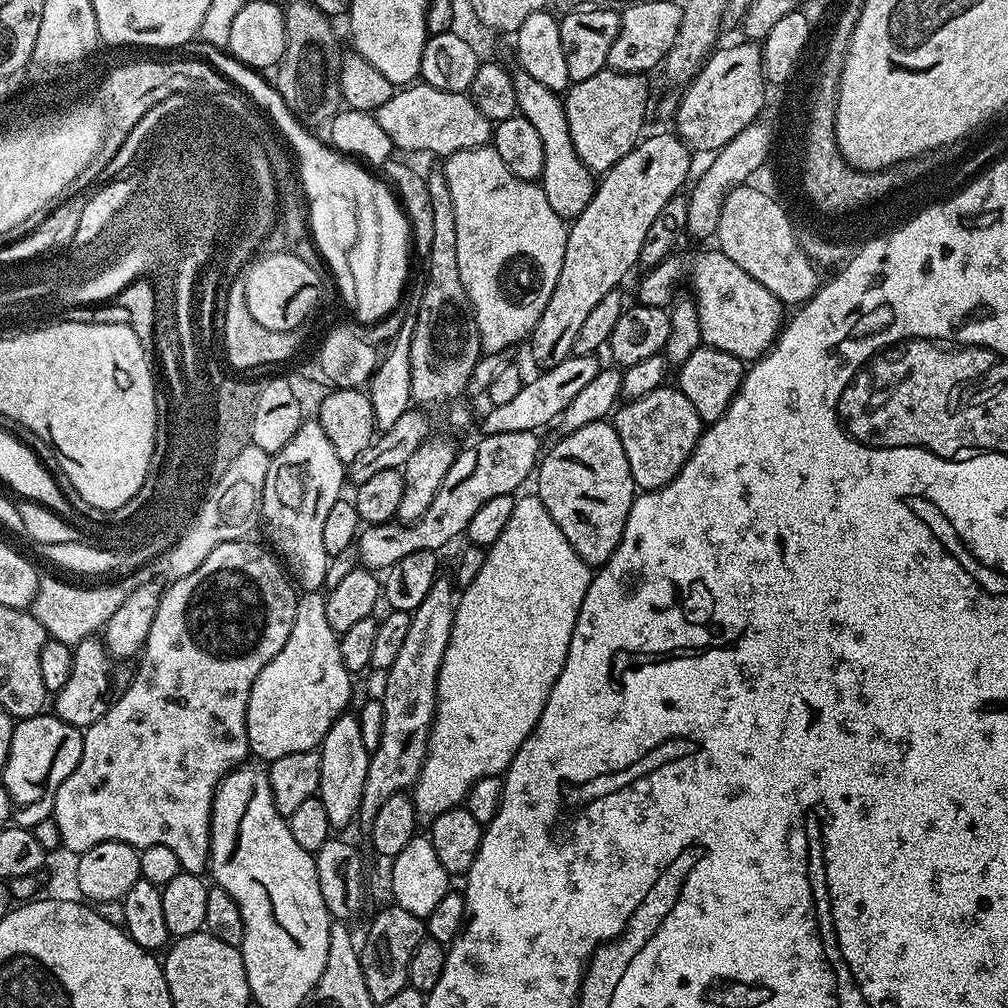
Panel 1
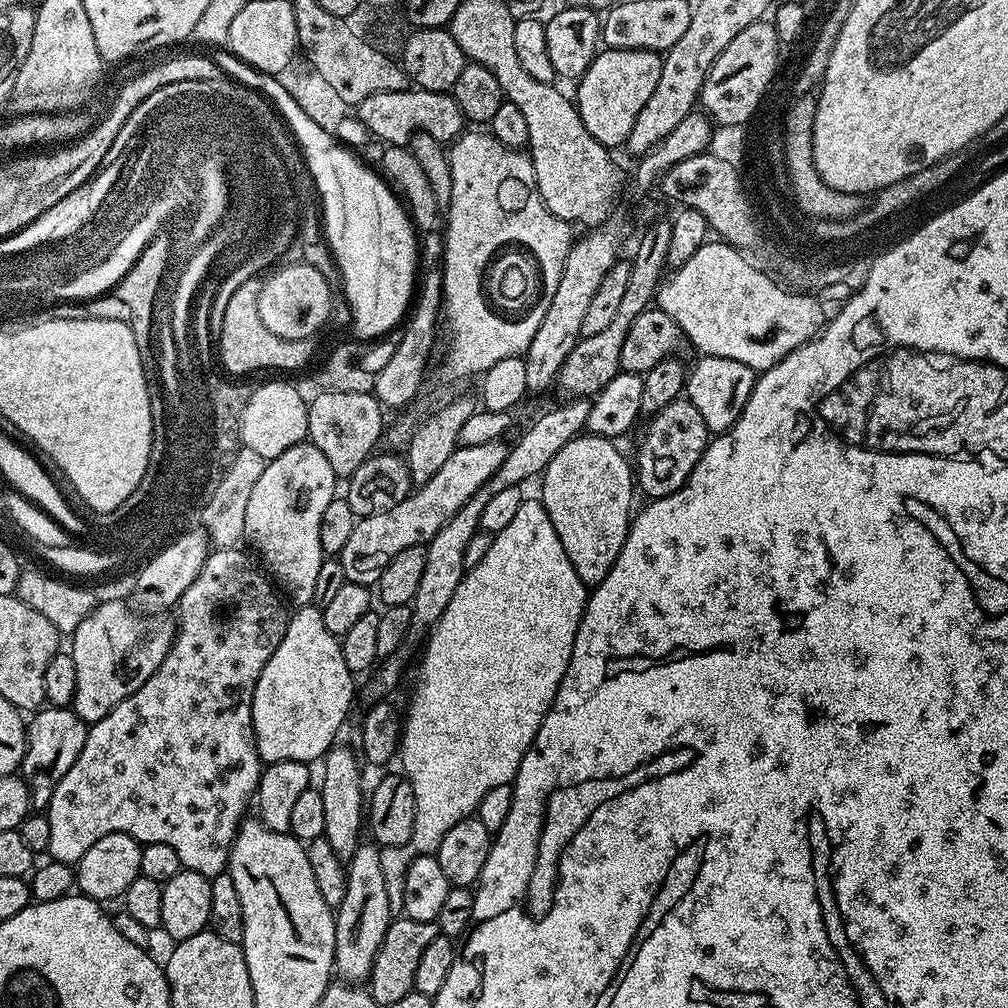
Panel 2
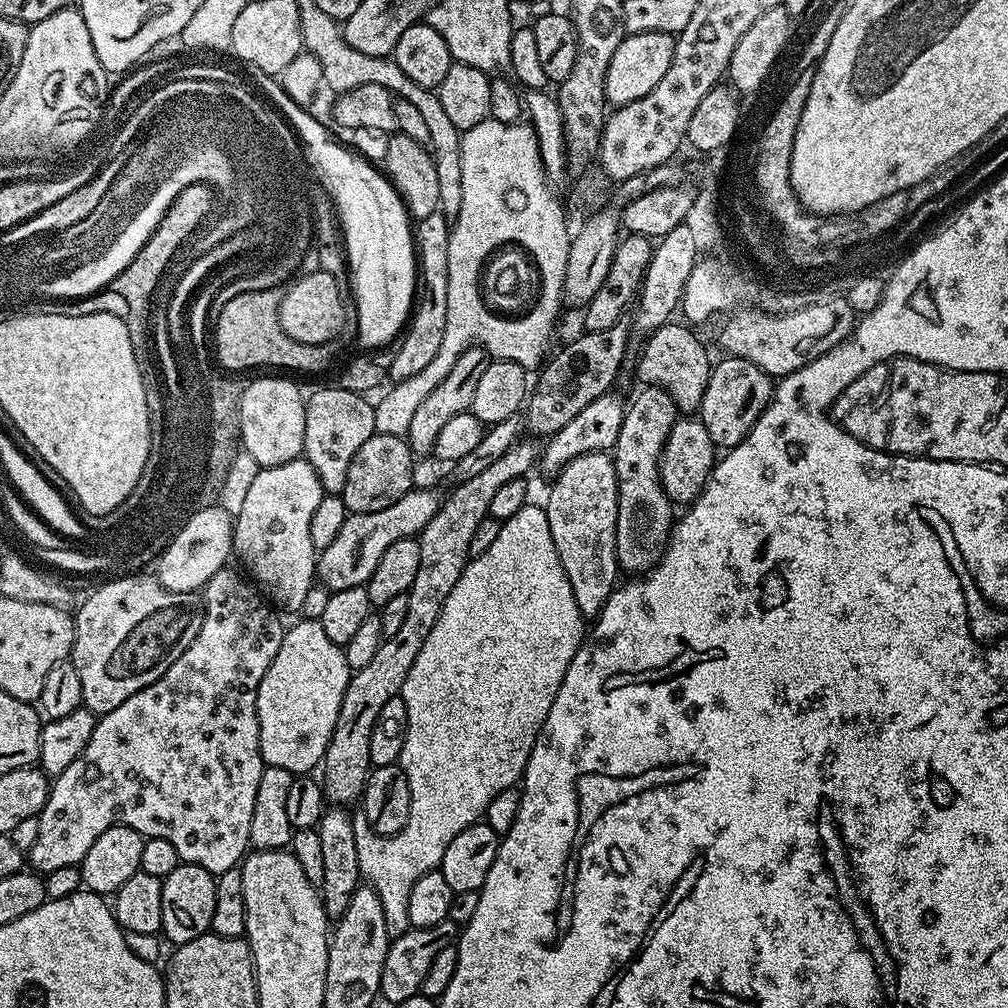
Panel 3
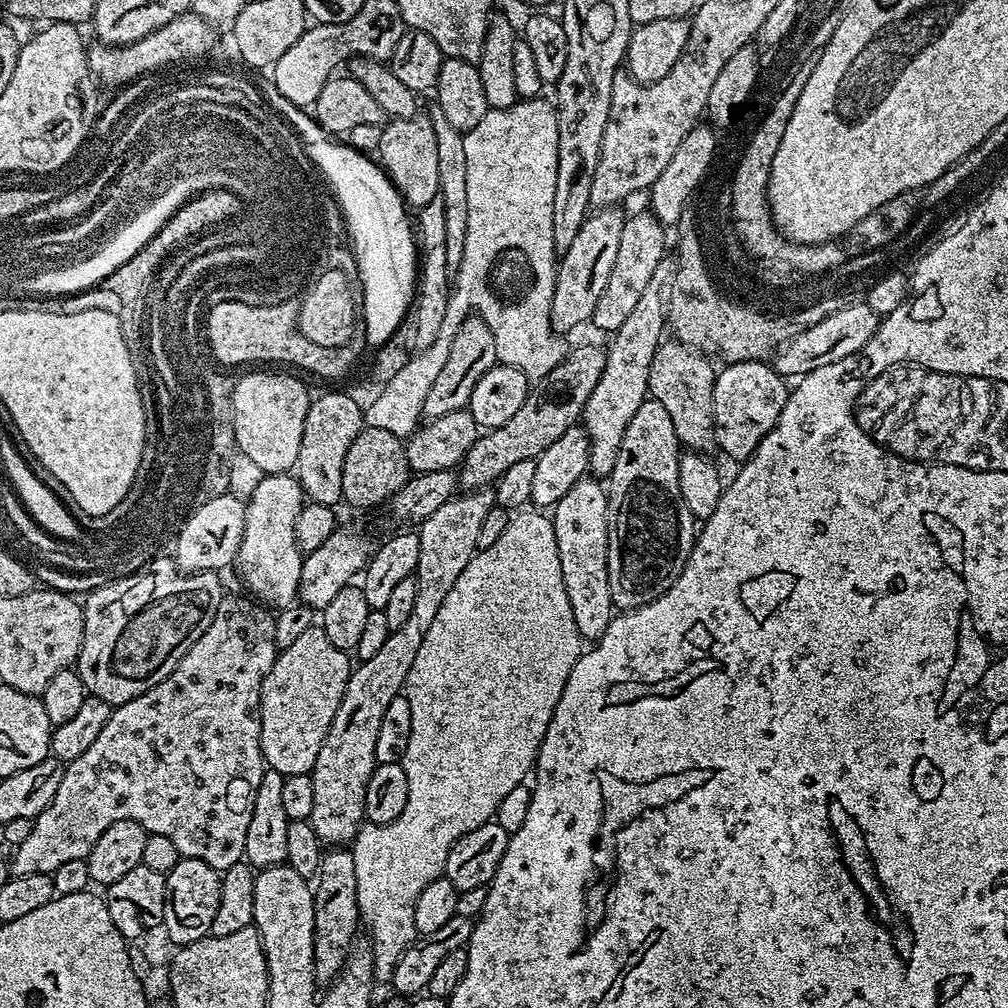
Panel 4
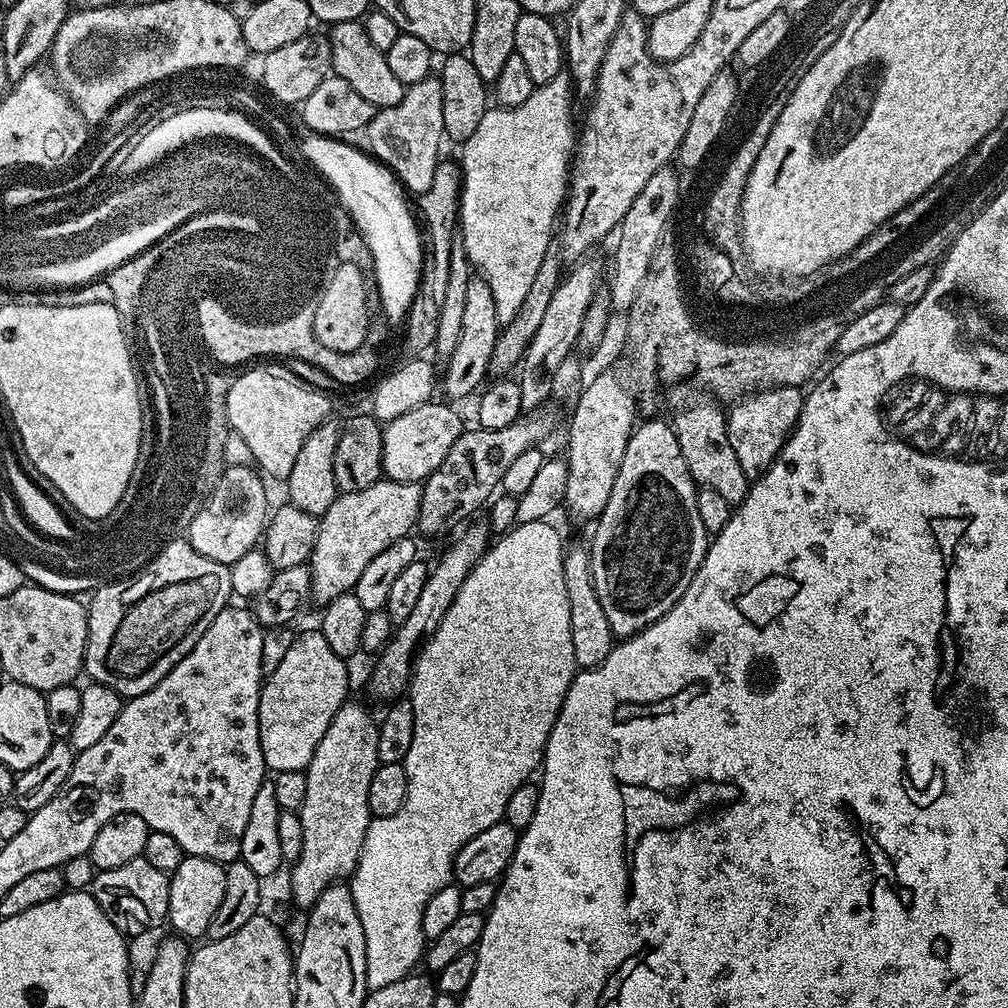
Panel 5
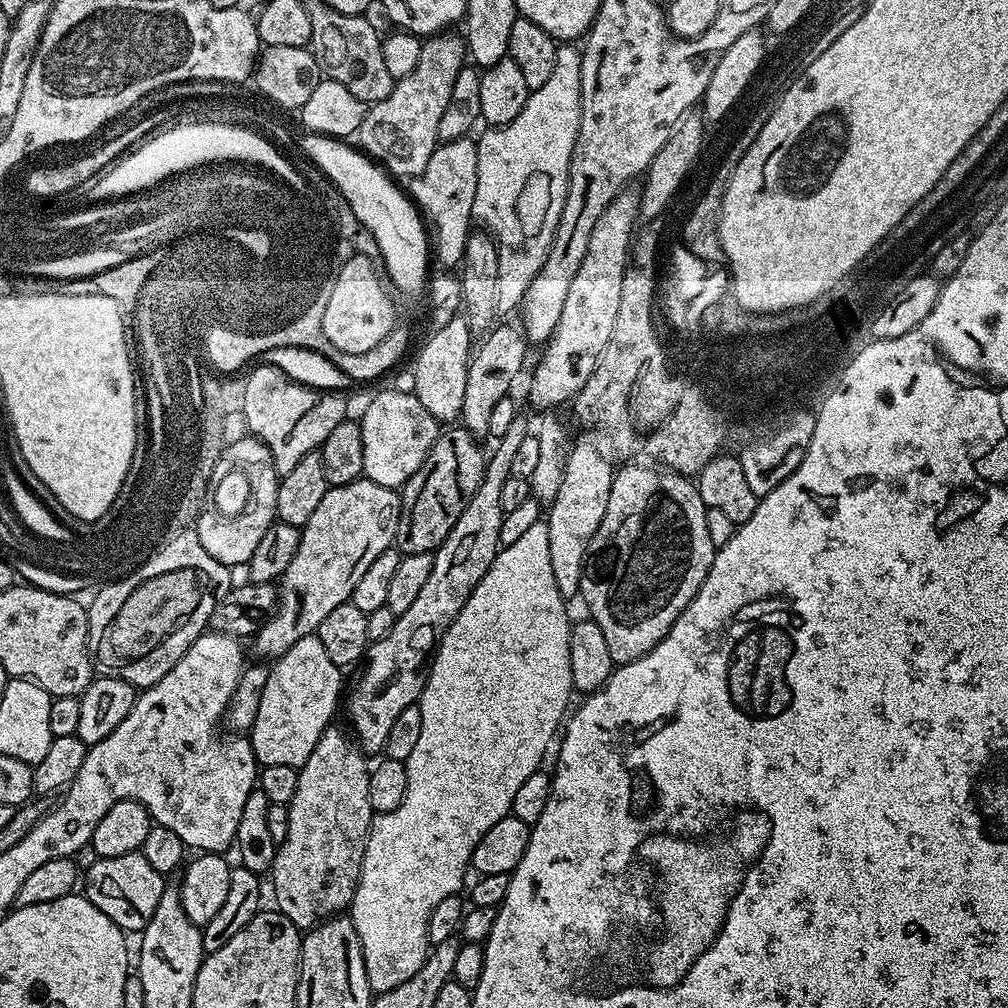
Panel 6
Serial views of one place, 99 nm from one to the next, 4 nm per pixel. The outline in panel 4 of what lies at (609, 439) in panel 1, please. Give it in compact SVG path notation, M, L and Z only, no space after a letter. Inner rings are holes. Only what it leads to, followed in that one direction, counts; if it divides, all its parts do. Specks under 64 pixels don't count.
M596 478L574 482L566 498L551 509L554 538L558 542L558 562L562 562L562 582L566 582L566 598L574 610L581 641L595 642L606 634L614 615L610 598L608 573L608 493L605 485Z

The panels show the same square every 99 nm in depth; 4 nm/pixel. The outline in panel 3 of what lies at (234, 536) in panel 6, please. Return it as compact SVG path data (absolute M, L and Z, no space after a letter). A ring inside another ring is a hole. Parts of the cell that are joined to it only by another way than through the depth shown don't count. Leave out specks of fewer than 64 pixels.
M211 506L198 510L176 531L154 564L154 575L166 590L199 593L204 585L229 563L232 551L233 517L225 508Z

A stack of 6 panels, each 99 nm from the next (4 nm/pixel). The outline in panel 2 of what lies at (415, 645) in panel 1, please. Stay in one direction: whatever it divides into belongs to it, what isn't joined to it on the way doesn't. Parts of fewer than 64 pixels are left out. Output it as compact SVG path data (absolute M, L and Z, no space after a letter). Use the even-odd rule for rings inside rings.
M361 842L346 862L346 894L334 909L336 929L334 930L334 972L344 982L364 982L372 972L374 954L382 944L386 930L392 925L394 913L390 910L390 894L386 890L386 878L382 878L380 848L372 842Z

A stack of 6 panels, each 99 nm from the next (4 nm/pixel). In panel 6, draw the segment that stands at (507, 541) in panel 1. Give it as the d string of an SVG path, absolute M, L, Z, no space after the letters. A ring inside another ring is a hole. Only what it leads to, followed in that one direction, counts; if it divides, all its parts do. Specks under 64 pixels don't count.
M541 522L530 526L522 538L513 544L505 544L497 552L490 570L474 586L470 598L466 598L466 606L454 618L454 622L444 632L444 637L437 644L435 653L426 672L424 689L418 701L422 710L422 731L418 742L411 752L410 758L404 761L408 789L406 798L402 798L402 806L398 810L390 810L373 815L372 829L368 832L366 854L360 871L360 881L356 883L356 893L350 905L350 919L362 946L362 958L366 966L366 978L370 982L373 993L379 994L394 990L394 986L402 986L402 982L410 982L418 970L422 970L422 962L426 962L430 945L428 943L428 923L430 914L442 898L457 895L464 884L464 875L470 872L474 846L482 842L482 834L494 826L494 822L502 822L512 811L514 793L521 787L530 774L541 771L544 755L548 747L553 747L558 733L566 720L569 711L568 699L574 696L572 679L570 678L570 634L572 624L568 620L566 598L558 590L558 582L554 582L554 570L550 567L550 534L547 523Z

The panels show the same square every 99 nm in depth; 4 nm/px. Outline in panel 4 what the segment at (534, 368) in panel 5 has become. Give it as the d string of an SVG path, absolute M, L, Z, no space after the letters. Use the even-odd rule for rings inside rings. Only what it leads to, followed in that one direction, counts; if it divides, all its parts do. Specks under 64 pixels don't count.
M616 206L593 211L582 222L582 230L578 230L570 250L559 257L554 298L550 306L552 327L557 333L564 334L570 330L570 326L592 318L594 305L598 303L598 298L602 298L602 290L606 290L614 257L618 255L618 238L622 238L622 226L626 219L625 213L620 211Z

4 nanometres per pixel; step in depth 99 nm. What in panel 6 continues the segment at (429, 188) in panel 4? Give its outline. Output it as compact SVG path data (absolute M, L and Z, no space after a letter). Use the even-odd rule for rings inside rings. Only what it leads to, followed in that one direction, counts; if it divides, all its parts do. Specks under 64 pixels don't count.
M445 30L435 36L429 36L422 43L422 54L418 66L406 78L393 83L390 94L382 102L371 105L365 111L364 121L358 133L359 147L373 161L379 162L393 177L411 178L420 176L430 162L440 140L438 122L446 114L454 82L466 66L466 49L459 35L451 36Z

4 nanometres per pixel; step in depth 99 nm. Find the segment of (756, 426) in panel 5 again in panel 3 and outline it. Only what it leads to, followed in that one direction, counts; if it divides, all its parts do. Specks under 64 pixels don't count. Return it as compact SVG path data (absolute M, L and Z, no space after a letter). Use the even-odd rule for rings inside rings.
M737 356L723 359L720 361L717 359L713 363L712 373L706 382L706 390L702 394L698 419L706 426L706 434L710 434L717 449L727 450L738 446L738 442L742 442L742 438L750 434L754 422L758 422L758 418L772 401L774 380L758 366L754 366L754 362Z

